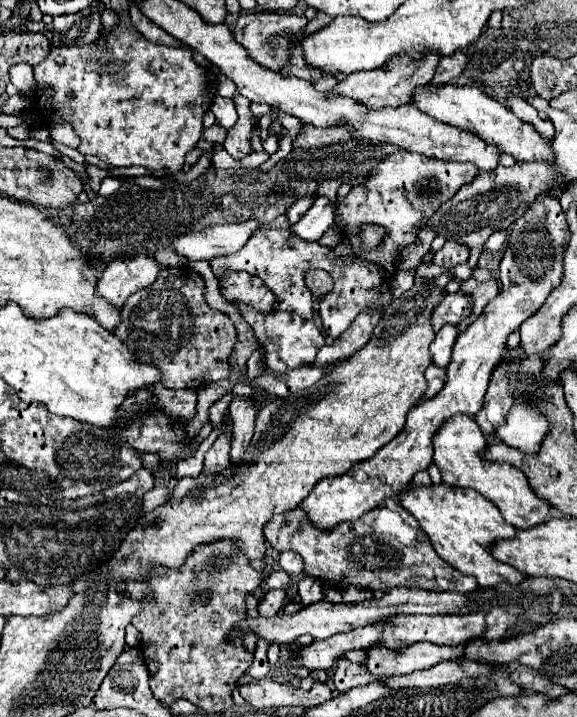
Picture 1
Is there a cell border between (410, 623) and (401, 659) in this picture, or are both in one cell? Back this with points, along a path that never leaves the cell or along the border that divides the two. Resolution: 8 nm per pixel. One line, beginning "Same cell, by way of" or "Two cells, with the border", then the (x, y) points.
Two cells, with the border (378, 642), (382, 646), (391, 648), (393, 651), (407, 648), (418, 642), (431, 642), (432, 644), (439, 645), (465, 643)

